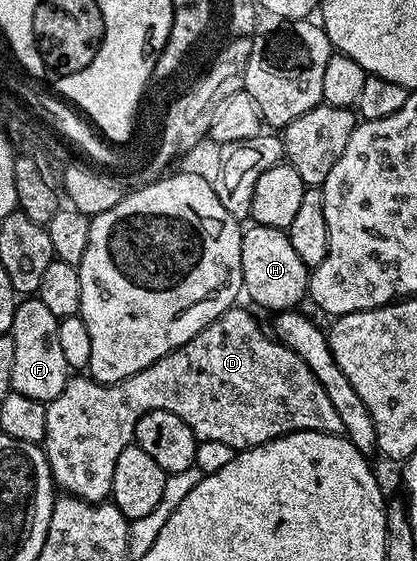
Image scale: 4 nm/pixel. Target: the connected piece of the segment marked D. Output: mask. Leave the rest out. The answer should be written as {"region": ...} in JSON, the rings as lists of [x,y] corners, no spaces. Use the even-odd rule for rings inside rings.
{"region":[[[233,308],[226,312],[222,312],[222,316],[218,316],[210,325],[206,328],[202,328],[202,332],[198,332],[198,336],[194,336],[194,340],[182,344],[182,348],[178,348],[174,352],[162,356],[154,364],[150,364],[150,368],[142,368],[142,372],[138,372],[134,376],[130,376],[121,382],[105,384],[102,382],[95,382],[91,376],[69,377],[66,388],[62,388],[62,392],[53,402],[47,403],[46,432],[44,433],[42,449],[46,457],[48,457],[48,467],[52,470],[55,485],[59,487],[59,489],[61,486],[61,488],[64,489],[61,491],[67,492],[69,495],[87,500],[93,504],[107,499],[112,492],[114,464],[118,460],[118,456],[129,446],[133,439],[135,439],[136,425],[140,417],[151,410],[174,412],[174,416],[178,416],[178,420],[190,424],[190,432],[194,432],[199,441],[219,440],[221,444],[231,446],[233,451],[236,452],[249,450],[251,446],[261,446],[264,442],[269,442],[275,438],[281,438],[284,434],[293,434],[295,430],[340,434],[342,431],[342,420],[338,417],[338,412],[334,408],[334,404],[330,404],[330,396],[326,396],[326,388],[322,388],[322,384],[318,384],[314,372],[310,372],[310,368],[306,368],[304,361],[301,360],[289,346],[277,340],[269,331],[268,335],[267,332],[256,323],[256,318],[251,314],[251,312],[253,313],[251,309],[248,309],[249,311],[240,309],[241,308]]]}

